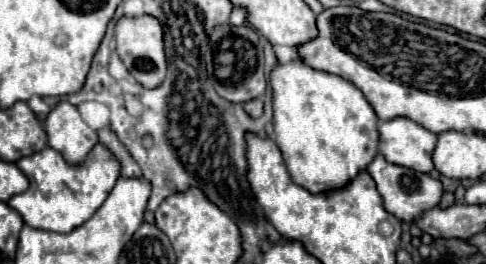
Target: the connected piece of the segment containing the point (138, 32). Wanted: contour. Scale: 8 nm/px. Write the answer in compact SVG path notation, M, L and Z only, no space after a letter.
M122 17L116 23L116 53L124 61L130 75L146 89L156 89L162 85L166 77L166 57L164 57L164 41L162 41L162 25L158 19L144 17Z

